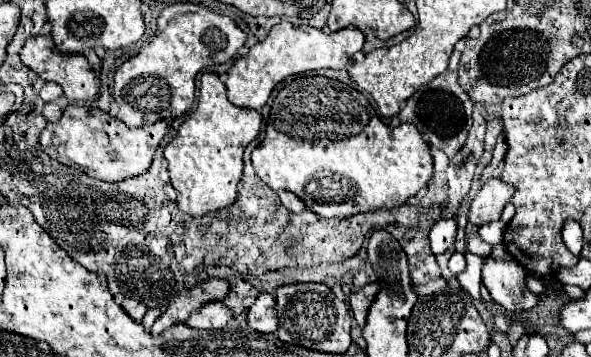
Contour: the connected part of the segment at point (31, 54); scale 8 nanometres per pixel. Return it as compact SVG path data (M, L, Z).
M35 35L29 37L21 49L21 61L37 71L37 75L45 81L55 81L63 87L63 93L71 101L93 101L100 93L101 60L93 49L81 53L61 53L55 49L51 35Z

